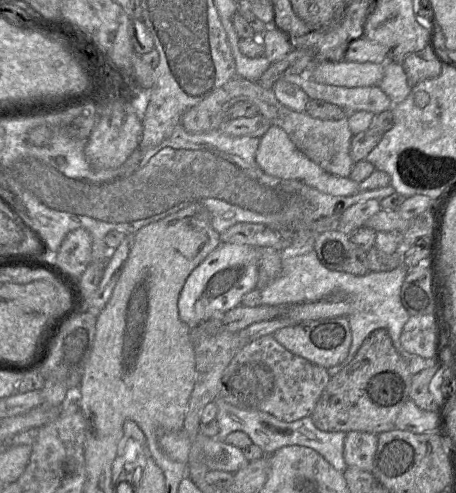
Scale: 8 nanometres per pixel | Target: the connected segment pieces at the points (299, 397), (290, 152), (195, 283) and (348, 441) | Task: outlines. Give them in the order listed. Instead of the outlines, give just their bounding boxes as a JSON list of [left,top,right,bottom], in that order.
[[218,335,330,422],[255,125,359,196],[178,244,257,327],[343,431,377,472]]

